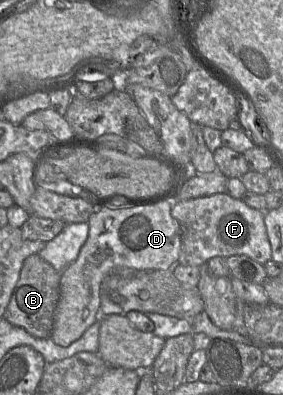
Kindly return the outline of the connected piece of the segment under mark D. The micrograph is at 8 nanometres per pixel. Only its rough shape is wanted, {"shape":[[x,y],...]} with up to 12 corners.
{"shape":[[172,202],[91,214],[61,273],[50,335],[69,346],[96,321],[109,275],[178,264]]}

